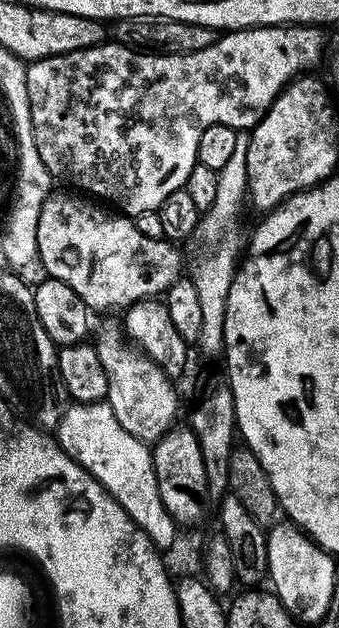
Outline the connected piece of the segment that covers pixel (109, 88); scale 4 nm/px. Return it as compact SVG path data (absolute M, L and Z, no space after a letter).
M288 24L270 28L241 28L220 35L213 46L209 46L205 50L197 50L193 54L169 54L164 56L151 50L136 50L127 48L123 44L104 42L85 50L32 60L26 65L27 93L29 94L31 125L35 135L37 154L41 154L41 162L56 181L64 180L65 183L72 184L72 186L67 186L86 194L88 197L98 198L100 201L112 200L116 204L114 207L128 217L134 218L146 212L156 211L163 205L165 198L169 198L169 194L173 194L178 188L186 185L189 170L193 170L193 166L197 163L197 142L201 142L201 134L209 126L220 124L236 130L254 128L259 123L260 118L267 113L273 101L296 76L315 70L315 67L319 64L319 59L323 56L323 32L322 27L305 24Z

